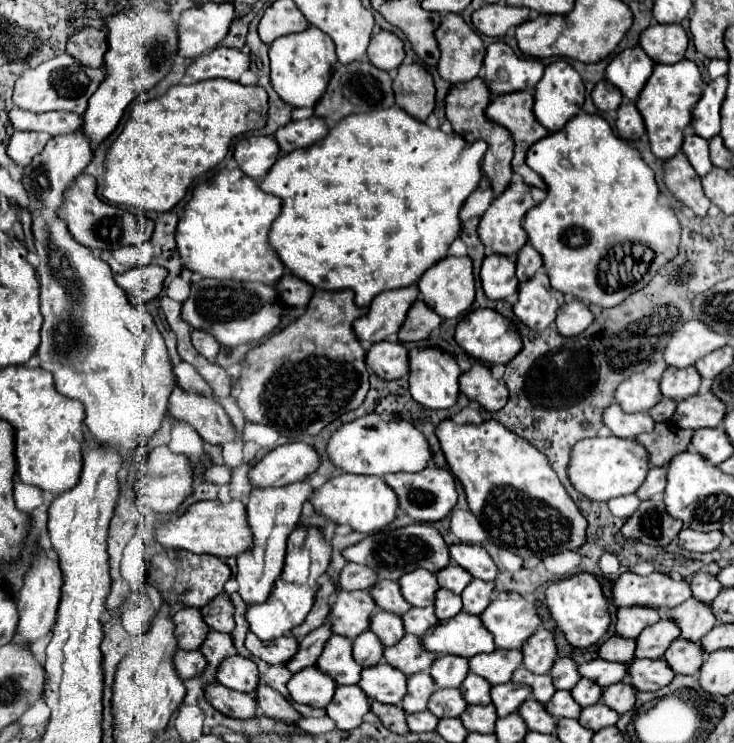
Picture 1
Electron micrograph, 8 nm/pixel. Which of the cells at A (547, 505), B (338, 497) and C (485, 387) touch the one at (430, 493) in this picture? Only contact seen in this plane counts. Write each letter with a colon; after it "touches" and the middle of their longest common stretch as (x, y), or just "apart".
A: touches (452, 474)
B: touches (393, 491)
C: apart

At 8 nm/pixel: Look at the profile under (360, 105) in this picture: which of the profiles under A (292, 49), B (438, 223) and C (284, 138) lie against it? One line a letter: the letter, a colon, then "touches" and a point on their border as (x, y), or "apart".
A: touches (326, 85)
B: touches (362, 112)
C: touches (322, 118)

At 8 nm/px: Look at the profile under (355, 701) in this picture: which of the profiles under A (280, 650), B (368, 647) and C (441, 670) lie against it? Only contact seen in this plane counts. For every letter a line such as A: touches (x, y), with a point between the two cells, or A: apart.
A: apart
B: apart
C: apart

